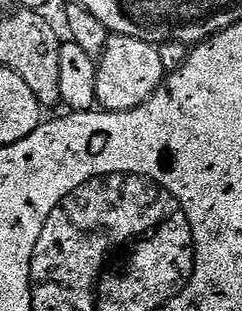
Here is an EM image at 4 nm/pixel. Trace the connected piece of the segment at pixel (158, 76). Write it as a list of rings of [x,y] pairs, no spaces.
[[[130,35],[109,36],[105,51],[98,58],[97,106],[103,112],[117,113],[130,111],[154,95],[154,91],[164,82],[166,72],[162,67],[161,56],[157,46]]]

